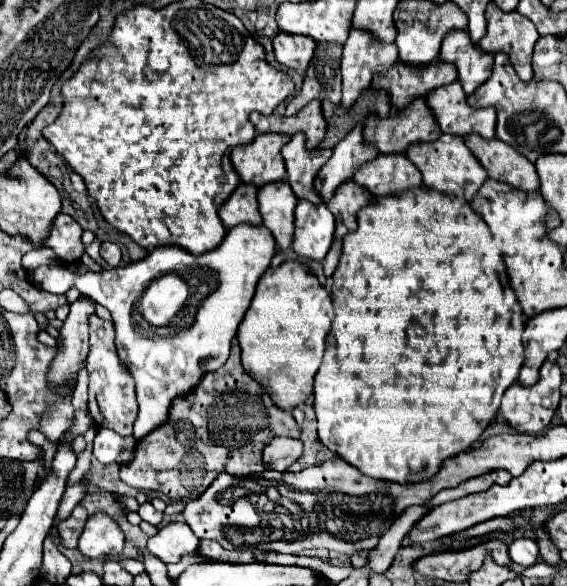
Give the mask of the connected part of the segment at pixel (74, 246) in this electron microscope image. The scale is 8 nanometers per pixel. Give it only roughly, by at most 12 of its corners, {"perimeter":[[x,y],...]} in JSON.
{"perimeter":[[59,213],[45,247],[65,263],[83,253],[83,229],[67,213]]}

